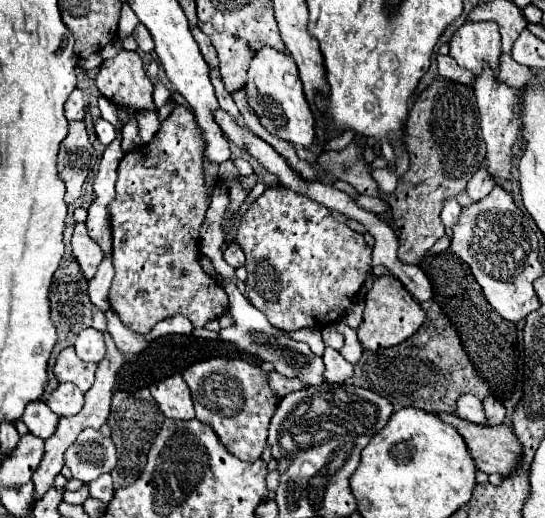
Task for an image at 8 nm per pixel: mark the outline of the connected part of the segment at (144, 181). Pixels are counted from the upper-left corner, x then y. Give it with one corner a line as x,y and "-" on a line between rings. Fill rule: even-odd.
177,105
173,109
173,113
163,121
159,133
153,137
151,143
147,145
141,145
137,147
137,151
129,151
125,153
125,157
121,159
119,163
119,179
117,179
117,185
115,185
115,201
111,201
111,207
109,209
109,217
111,217
111,231
113,231
113,267
115,267
115,277
113,277
113,285
109,289
109,305
111,309
119,315
121,323
125,327
129,327
131,331
139,333
139,335
145,335
149,333
155,323
167,319
167,317
173,317
173,315
185,315
193,327
203,327
203,323
211,321
211,319
219,319
221,315
227,313
227,307
229,307
229,301
227,301
227,293
223,287
217,285
215,279
211,279
199,265
199,229
205,221
205,213
209,209
209,201
211,201
211,195
209,195
209,187
207,187
207,181
205,181
205,175
203,175
203,137
199,133
199,127
195,125
195,119
191,119
191,113
187,113
185,107

